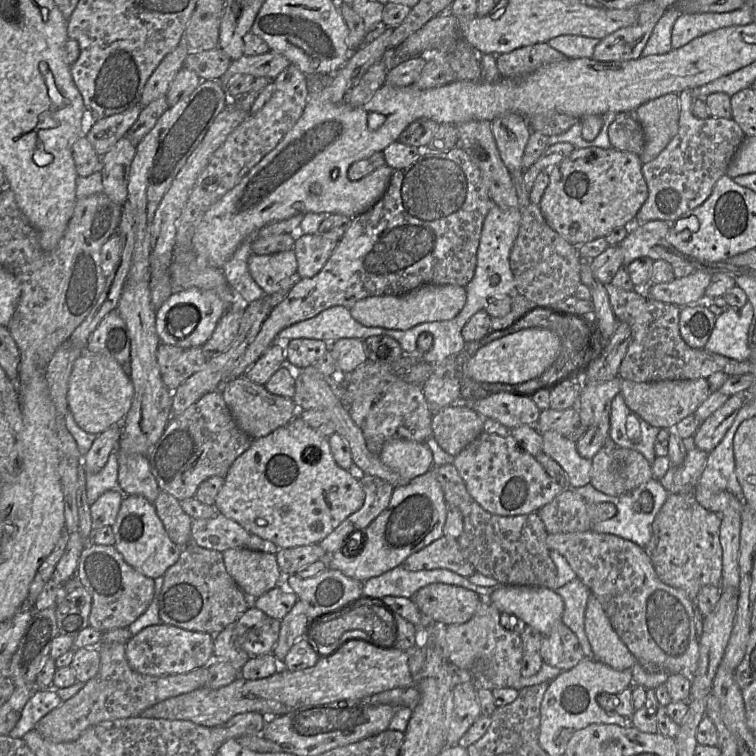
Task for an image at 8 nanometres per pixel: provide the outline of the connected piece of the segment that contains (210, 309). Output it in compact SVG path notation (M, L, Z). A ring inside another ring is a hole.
M198 288L174 290L172 295L155 311L156 332L160 342L164 344L177 345L183 348L202 347L211 337L218 321L226 311L227 307L214 291ZM175 308L179 309L179 314L175 318L196 316L196 320L187 320L187 324L182 327L178 326L178 330L172 330L167 321L170 321L170 325L173 324L170 314ZM170 331L175 331L177 334Z

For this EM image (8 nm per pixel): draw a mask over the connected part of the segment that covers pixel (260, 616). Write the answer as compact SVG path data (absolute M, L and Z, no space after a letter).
M251 606L235 622L234 643L251 656L272 653L278 639L280 620Z

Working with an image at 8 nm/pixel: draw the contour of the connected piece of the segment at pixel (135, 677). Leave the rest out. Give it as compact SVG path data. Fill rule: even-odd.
M99 644L100 668L95 677L86 682L69 700L45 715L36 725L37 732L52 742L71 742L88 728L105 721L134 718L147 708L168 698L197 690L206 685L207 667L188 673L168 676L148 676L131 669L126 658L126 644Z

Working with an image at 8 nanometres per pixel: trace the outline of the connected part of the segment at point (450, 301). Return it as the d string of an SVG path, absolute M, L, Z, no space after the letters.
M428 284L404 295L361 299L349 311L364 326L406 331L423 323L452 320L464 308L466 300L466 289L462 286Z

